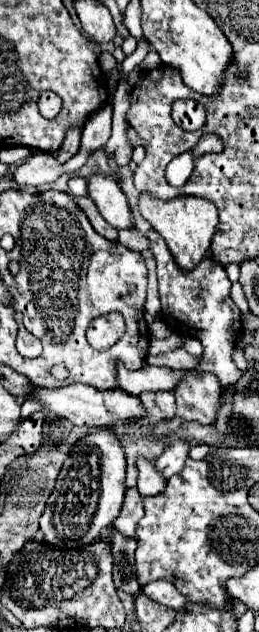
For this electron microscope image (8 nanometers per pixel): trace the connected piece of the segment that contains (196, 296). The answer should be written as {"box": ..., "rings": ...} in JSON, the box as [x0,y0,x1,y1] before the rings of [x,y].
{"box":[146,230,242,370],"rings":[[[150,230],[146,238],[150,240],[150,250],[156,260],[160,302],[166,324],[176,330],[176,334],[196,336],[202,342],[202,360],[208,360],[208,370],[238,370],[232,360],[232,338],[242,330],[242,324],[240,310],[230,298],[232,282],[228,280],[224,266],[220,266],[220,262],[214,258],[202,258],[196,268],[182,270],[168,250],[164,238],[156,230]]]}

